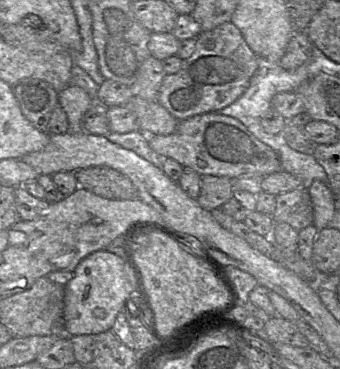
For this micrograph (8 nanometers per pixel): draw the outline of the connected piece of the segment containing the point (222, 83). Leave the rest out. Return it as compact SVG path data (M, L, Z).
M232 22L202 31L196 37L195 51L182 61L180 70L165 75L157 102L179 121L225 108L247 89L258 69L258 58Z

